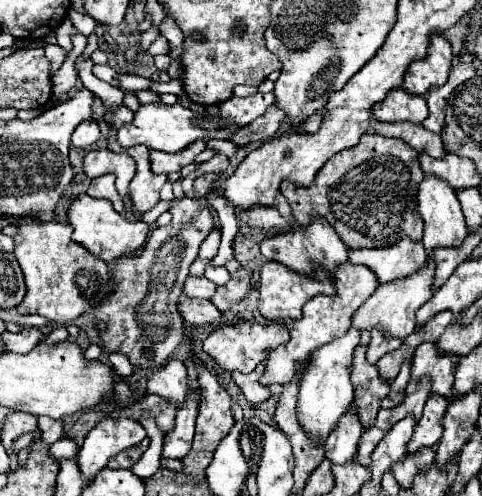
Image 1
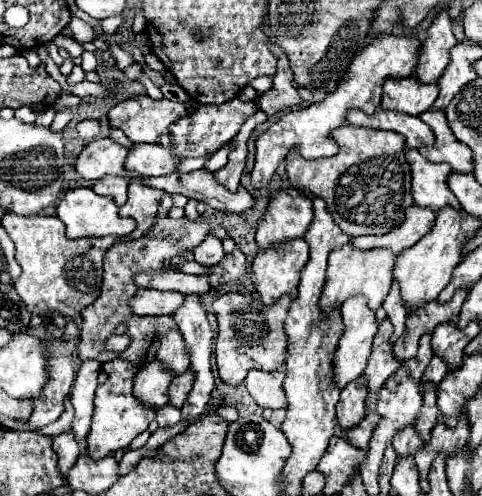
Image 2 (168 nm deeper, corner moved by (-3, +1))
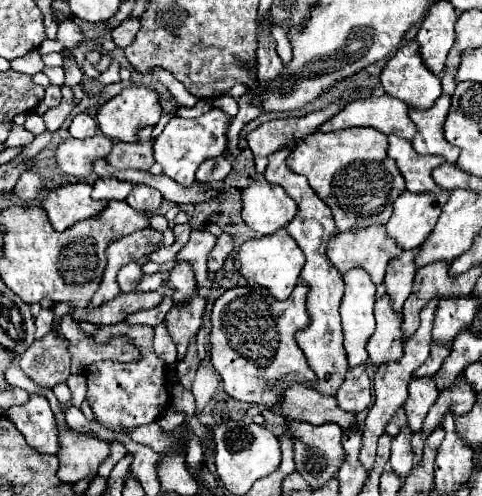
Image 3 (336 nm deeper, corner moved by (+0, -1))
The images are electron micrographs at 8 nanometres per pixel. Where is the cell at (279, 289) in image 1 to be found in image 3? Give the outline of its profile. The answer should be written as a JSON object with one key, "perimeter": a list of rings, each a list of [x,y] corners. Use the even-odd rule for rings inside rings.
{"perimeter":[[[280,229],[278,233],[246,241],[234,255],[234,263],[240,275],[254,281],[256,285],[266,287],[276,299],[288,299],[300,279],[300,271],[304,267],[304,253],[296,245],[296,241],[288,235],[288,231]]]}

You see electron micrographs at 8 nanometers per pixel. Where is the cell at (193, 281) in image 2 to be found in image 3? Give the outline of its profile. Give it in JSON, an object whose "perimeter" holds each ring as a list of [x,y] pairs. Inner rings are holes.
{"perimeter":[[[128,263],[126,267],[122,267],[118,277],[116,277],[116,281],[120,285],[120,291],[130,293],[134,289],[134,285],[140,281],[140,277],[142,277],[142,269],[140,269],[138,263]]]}

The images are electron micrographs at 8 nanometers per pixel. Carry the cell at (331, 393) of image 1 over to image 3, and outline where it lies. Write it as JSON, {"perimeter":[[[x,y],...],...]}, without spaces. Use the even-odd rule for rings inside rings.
{"perimeter":[[[352,269],[344,275],[344,297],[340,305],[342,329],[344,329],[344,347],[348,353],[350,367],[362,365],[368,359],[366,341],[374,333],[374,299],[376,285],[368,279],[366,271]]]}

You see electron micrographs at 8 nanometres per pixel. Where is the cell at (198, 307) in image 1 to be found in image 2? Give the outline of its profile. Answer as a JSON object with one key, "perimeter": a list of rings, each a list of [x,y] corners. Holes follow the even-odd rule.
{"perimeter":[[[141,289],[131,301],[131,309],[137,315],[173,315],[185,301],[183,293],[177,291],[155,291]]]}

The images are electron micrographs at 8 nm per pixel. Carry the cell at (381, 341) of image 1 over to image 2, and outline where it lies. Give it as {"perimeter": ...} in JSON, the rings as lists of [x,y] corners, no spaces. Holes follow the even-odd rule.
{"perimeter":[[[397,283],[391,285],[391,291],[387,295],[387,299],[383,301],[383,309],[387,313],[387,319],[393,323],[393,337],[389,339],[391,343],[395,343],[403,333],[405,333],[405,319],[407,319],[407,311],[401,305],[401,297],[399,297],[399,287]]]}

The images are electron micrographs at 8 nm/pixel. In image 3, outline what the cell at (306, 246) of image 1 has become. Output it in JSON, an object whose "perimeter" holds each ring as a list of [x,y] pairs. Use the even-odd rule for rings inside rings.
{"perimeter":[[[264,179],[250,183],[242,193],[242,219],[258,235],[270,235],[286,227],[296,211],[296,201],[280,185]]]}

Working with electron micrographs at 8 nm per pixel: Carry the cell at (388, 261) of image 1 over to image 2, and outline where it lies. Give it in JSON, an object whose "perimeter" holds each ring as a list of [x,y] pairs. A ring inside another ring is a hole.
{"perimeter":[[[413,205],[411,209],[407,209],[407,219],[399,227],[391,229],[391,233],[355,237],[355,239],[351,239],[351,245],[355,245],[355,249],[359,249],[359,251],[387,247],[387,249],[391,249],[391,253],[399,255],[401,251],[409,249],[419,239],[423,239],[427,235],[427,231],[431,231],[433,225],[435,225],[435,213],[431,213],[431,209],[421,209],[421,207]]]}

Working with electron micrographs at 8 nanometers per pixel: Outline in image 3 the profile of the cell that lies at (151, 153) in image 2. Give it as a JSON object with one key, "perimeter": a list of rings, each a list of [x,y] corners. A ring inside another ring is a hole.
{"perimeter":[[[150,127],[140,129],[136,143],[114,143],[106,159],[114,169],[148,169],[154,163]]]}

